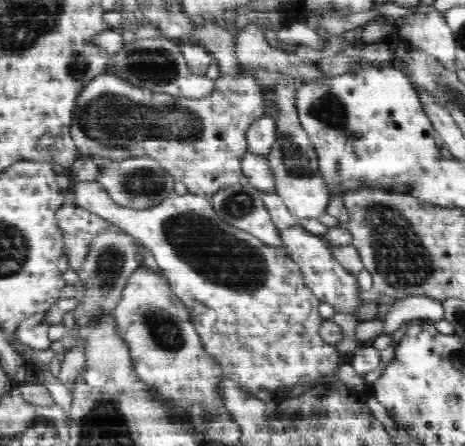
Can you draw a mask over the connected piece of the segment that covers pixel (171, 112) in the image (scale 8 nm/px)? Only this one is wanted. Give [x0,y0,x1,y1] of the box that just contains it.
[71,72,265,199]

